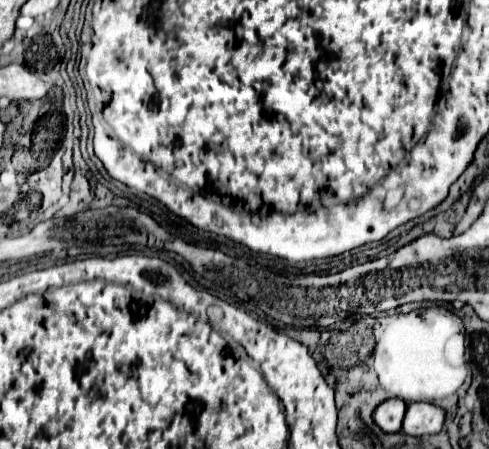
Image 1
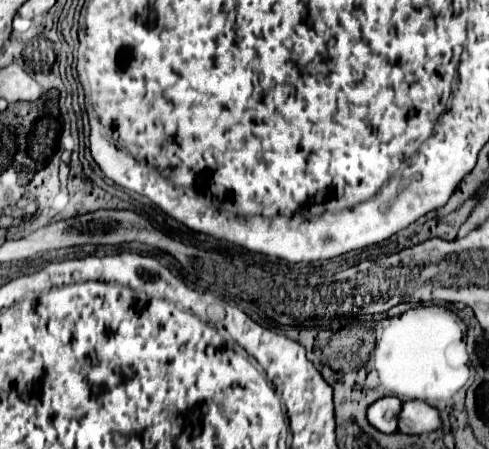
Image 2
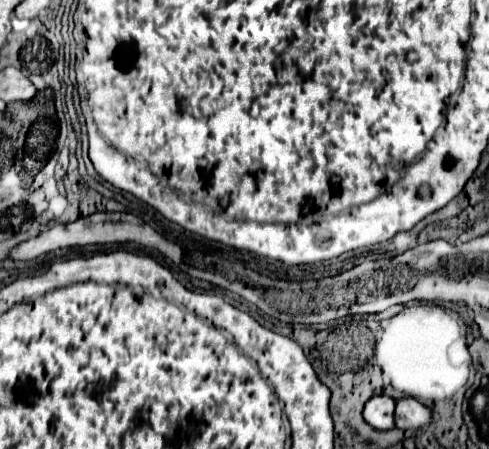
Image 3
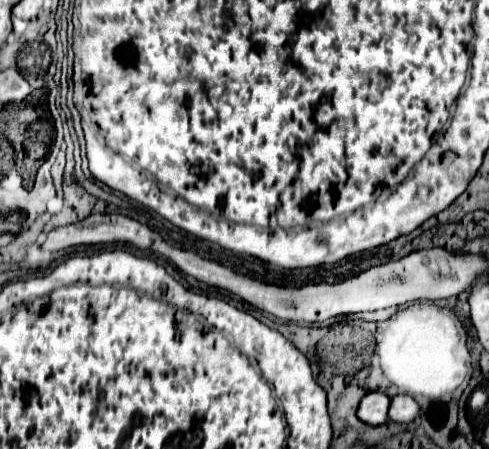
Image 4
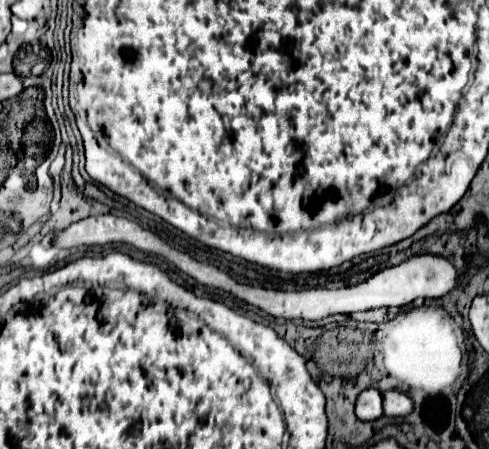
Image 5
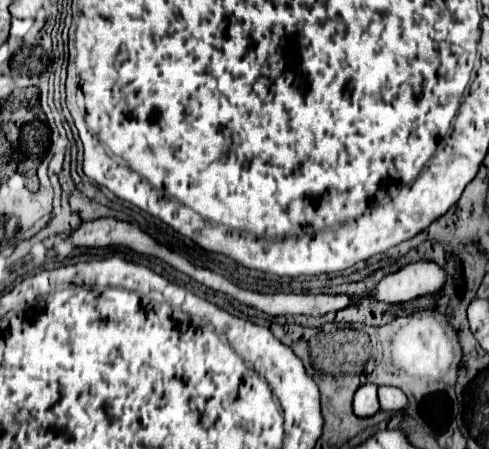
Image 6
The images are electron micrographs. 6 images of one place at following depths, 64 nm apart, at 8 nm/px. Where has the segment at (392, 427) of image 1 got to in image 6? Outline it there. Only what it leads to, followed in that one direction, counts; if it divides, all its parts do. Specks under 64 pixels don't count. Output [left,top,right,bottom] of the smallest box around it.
[352,384,380,418]

